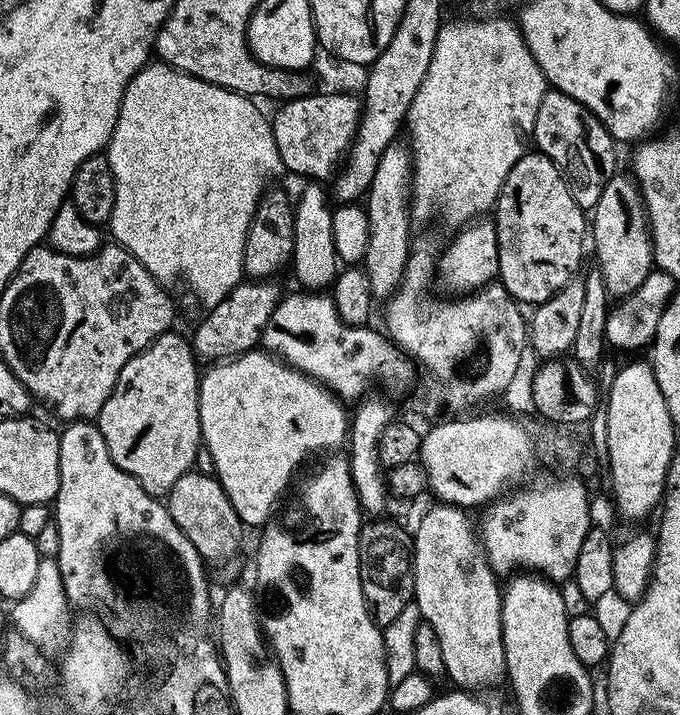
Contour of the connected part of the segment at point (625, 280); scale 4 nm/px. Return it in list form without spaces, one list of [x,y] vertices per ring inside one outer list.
[[[614,174],[606,182],[602,190],[602,198],[598,198],[595,208],[590,212],[590,248],[596,251],[595,267],[602,274],[602,282],[606,286],[609,297],[623,298],[634,294],[642,282],[654,271],[651,230],[648,228],[648,211],[644,209],[644,199],[636,181],[631,175]]]

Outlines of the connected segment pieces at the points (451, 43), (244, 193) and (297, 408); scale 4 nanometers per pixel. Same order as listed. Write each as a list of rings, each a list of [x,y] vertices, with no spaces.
[[[469,18],[470,20],[456,20],[453,24],[441,23],[440,33],[434,46],[434,58],[430,58],[430,70],[426,70],[426,78],[422,78],[422,86],[418,86],[418,94],[414,94],[414,102],[408,111],[406,121],[407,143],[414,157],[414,167],[412,170],[412,199],[410,201],[410,215],[413,221],[428,220],[437,212],[440,220],[444,224],[449,224],[452,230],[483,217],[484,212],[495,205],[498,194],[506,182],[506,174],[514,170],[514,162],[522,158],[525,152],[529,151],[532,131],[534,130],[534,118],[538,118],[538,106],[542,106],[542,98],[545,92],[549,91],[550,85],[544,79],[542,70],[530,54],[526,46],[524,36],[515,23],[512,24],[504,18]]]
[[[149,62],[144,69],[135,76],[126,86],[122,106],[118,110],[118,122],[112,131],[112,138],[108,142],[106,155],[116,183],[116,197],[114,198],[114,210],[110,221],[112,228],[111,239],[120,247],[125,248],[138,262],[146,266],[146,270],[157,280],[167,282],[175,276],[184,275],[188,288],[204,303],[205,309],[212,308],[218,302],[222,302],[241,283],[244,276],[244,247],[246,246],[246,234],[250,230],[250,222],[254,218],[254,210],[258,206],[260,197],[264,195],[270,182],[279,172],[282,172],[280,163],[280,151],[274,142],[274,134],[269,117],[263,116],[256,109],[255,99],[243,96],[237,92],[226,90],[222,86],[214,86],[202,78],[194,78],[185,72],[177,72],[169,64],[163,62]]]
[[[263,350],[242,352],[209,368],[212,369],[200,377],[198,398],[202,444],[210,450],[216,467],[215,477],[226,490],[240,523],[263,526],[273,515],[272,507],[279,502],[284,487],[291,482],[296,467],[307,458],[308,452],[320,452],[323,448],[336,450],[339,444],[341,447],[345,443],[350,432],[349,413],[344,413],[345,405],[324,385]]]

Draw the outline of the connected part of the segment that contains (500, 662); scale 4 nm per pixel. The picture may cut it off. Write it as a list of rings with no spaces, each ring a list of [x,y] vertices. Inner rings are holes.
[[[433,503],[433,508],[425,514],[414,528],[412,549],[412,573],[414,574],[414,608],[421,612],[423,623],[434,626],[438,633],[438,643],[442,646],[442,659],[446,661],[447,679],[464,690],[484,690],[492,688],[506,676],[506,654],[502,642],[502,588],[496,580],[488,560],[484,557],[477,529],[468,521],[469,513],[455,504]]]

